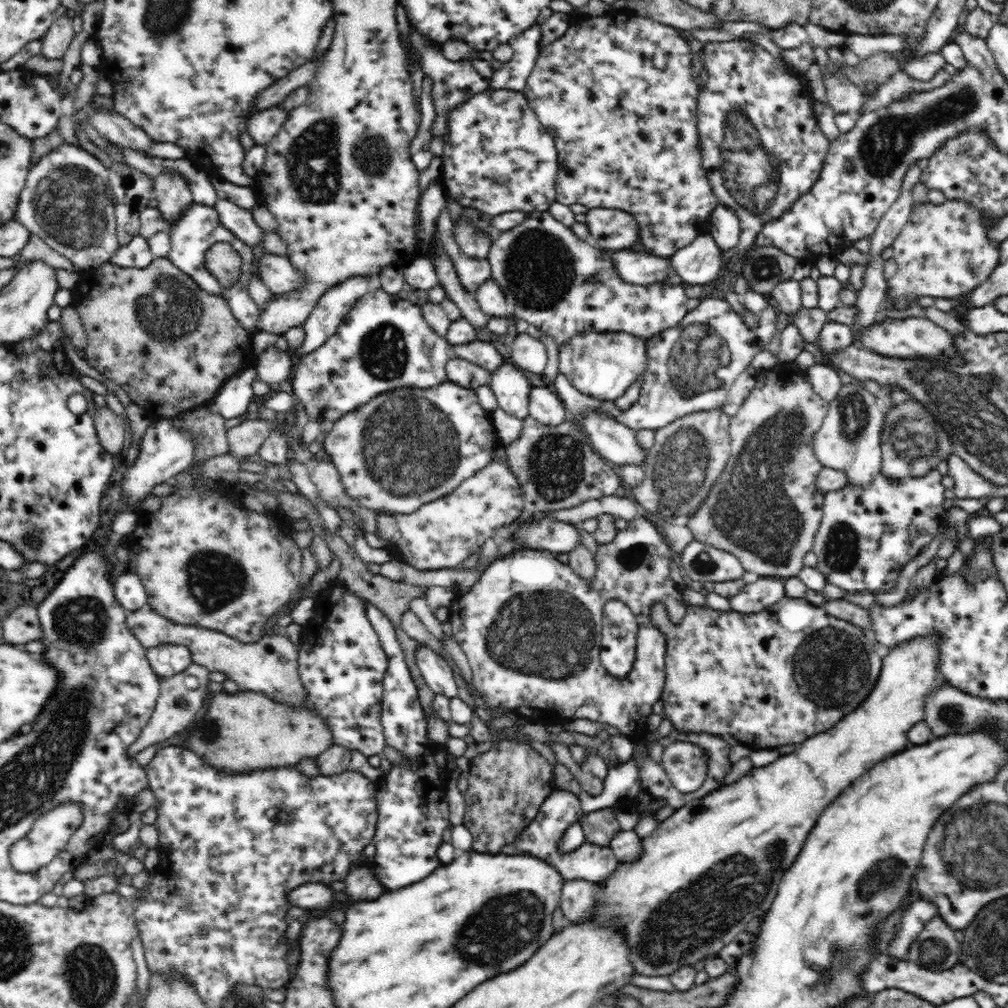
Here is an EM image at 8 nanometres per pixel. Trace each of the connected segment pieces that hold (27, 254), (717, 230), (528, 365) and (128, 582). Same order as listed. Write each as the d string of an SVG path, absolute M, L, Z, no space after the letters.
M30 234L28 244L13 259L18 260L18 262L41 260L54 268L60 268L60 270L68 270L68 272L81 271L80 268L72 264L72 261L68 260L68 257L53 251L38 235Z
M717 205L709 220L709 232L714 242L724 251L734 249L741 233L740 221L735 209Z
M518 333L511 348L510 361L514 366L527 373L543 373L548 361L547 348L543 340L536 340L526 333Z
M134 571L124 572L113 584L116 600L129 612L142 608L147 603L148 593L143 581Z

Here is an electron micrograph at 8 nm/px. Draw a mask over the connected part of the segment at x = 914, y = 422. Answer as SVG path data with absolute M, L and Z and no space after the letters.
M901 400L898 406L894 406L892 410L886 412L884 417L883 429L881 432L881 453L882 464L881 472L888 481L906 481L907 479L916 479L924 477L926 472L937 467L939 462L946 462L948 454L953 452L952 443L949 438L945 438L942 434L942 428L939 428L936 419L922 405L914 400Z

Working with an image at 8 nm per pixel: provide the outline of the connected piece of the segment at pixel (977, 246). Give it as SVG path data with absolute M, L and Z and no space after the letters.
M964 200L913 206L908 223L891 244L891 259L883 266L886 293L894 300L888 301L886 305L903 310L916 305L916 301L907 304L907 301L914 301L915 297L961 297L988 280L994 268L1001 263L1002 244L988 238L988 232L996 224L988 225L980 218L980 211Z

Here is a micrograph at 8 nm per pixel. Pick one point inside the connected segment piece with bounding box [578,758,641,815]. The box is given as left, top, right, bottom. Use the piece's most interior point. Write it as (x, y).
(622, 781)

